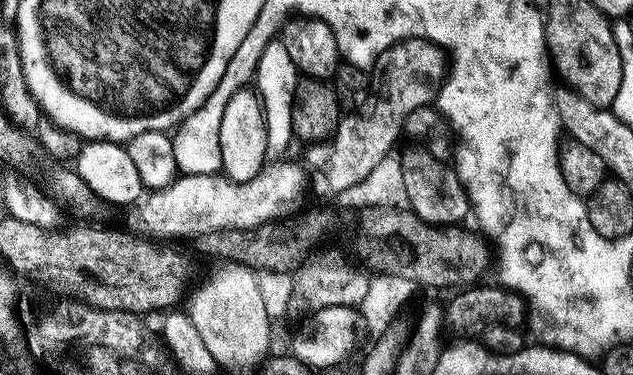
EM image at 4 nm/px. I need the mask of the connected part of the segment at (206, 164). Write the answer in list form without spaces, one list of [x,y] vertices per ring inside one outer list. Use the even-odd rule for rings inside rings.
[[[240,46],[236,48],[236,53],[228,66],[225,69],[224,76],[216,86],[216,88],[209,94],[208,100],[201,105],[200,108],[192,114],[190,118],[186,118],[173,133],[172,144],[173,154],[178,165],[179,171],[183,175],[187,174],[217,174],[222,169],[222,157],[220,156],[220,123],[223,120],[224,110],[227,108],[228,101],[236,94],[236,92],[247,87],[256,75],[259,60],[265,52],[264,46]]]

